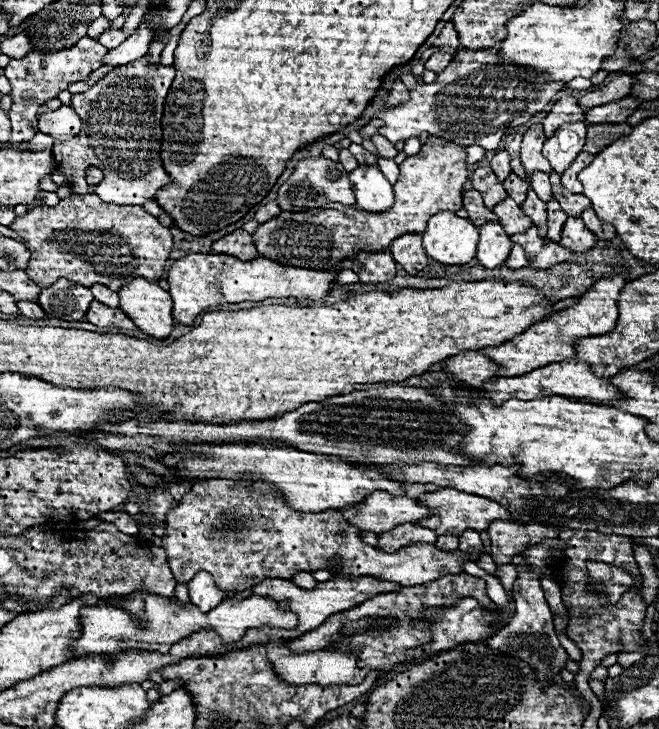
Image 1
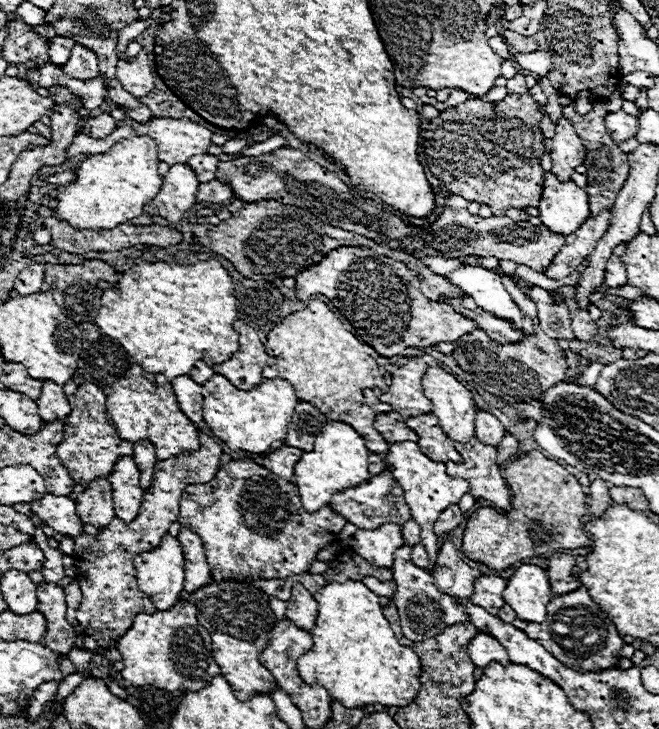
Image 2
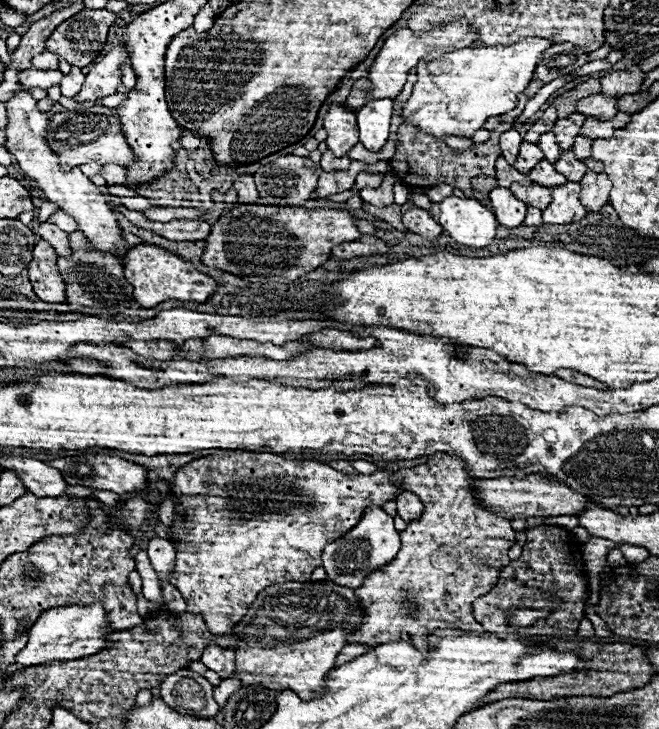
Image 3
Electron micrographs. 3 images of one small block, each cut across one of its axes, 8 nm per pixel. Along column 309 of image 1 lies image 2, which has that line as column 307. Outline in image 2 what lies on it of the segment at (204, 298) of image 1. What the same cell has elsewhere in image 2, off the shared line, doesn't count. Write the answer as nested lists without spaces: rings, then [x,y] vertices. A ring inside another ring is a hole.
[[[336,248],[336,252],[324,256],[320,264],[296,276],[294,290],[300,300],[314,294],[326,296],[356,330],[356,336],[378,354],[380,346],[398,352],[398,348],[424,348],[440,342],[454,342],[476,328],[472,320],[460,316],[448,304],[428,300],[420,292],[420,278],[414,270],[408,270],[402,262],[380,256],[370,248]],[[348,272],[356,272],[358,292],[344,290],[344,280],[350,280]]]

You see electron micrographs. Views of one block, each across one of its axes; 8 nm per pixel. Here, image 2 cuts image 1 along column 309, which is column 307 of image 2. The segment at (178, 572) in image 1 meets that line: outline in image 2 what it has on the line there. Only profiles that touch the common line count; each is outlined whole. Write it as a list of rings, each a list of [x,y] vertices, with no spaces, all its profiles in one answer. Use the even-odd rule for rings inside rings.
[[[232,460],[226,466],[218,468],[218,474],[208,484],[190,484],[184,488],[180,496],[180,524],[186,528],[192,528],[204,542],[206,560],[210,568],[210,576],[216,584],[224,580],[246,580],[246,578],[258,578],[258,580],[286,580],[294,574],[308,572],[322,548],[328,544],[338,542],[338,534],[344,528],[346,520],[336,514],[330,506],[320,508],[320,512],[308,514],[304,512],[300,504],[298,488],[268,472],[264,466],[254,462],[242,462]]]

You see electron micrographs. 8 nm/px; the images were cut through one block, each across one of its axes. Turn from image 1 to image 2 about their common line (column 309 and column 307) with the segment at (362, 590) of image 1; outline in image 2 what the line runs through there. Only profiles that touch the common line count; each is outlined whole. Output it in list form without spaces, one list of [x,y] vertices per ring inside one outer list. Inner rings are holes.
[[[294,584],[292,588],[292,596],[290,600],[286,600],[286,618],[290,622],[294,622],[298,628],[308,630],[314,626],[316,620],[316,612],[318,612],[318,604],[314,600],[314,596],[302,586],[302,584]]]

